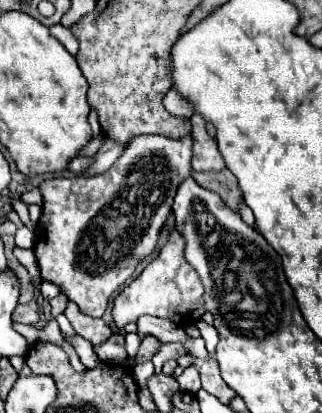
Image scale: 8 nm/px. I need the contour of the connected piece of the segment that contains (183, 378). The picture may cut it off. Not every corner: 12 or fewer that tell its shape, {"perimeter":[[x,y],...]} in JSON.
{"perimeter":[[184,369],[176,381],[180,391],[198,393],[196,385],[196,369]]}

